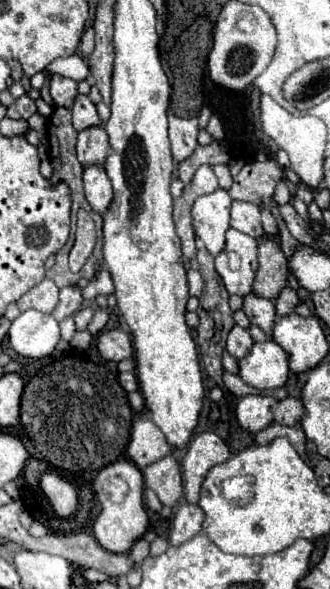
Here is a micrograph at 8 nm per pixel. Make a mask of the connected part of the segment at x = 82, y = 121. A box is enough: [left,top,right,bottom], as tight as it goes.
[71,94,101,130]

